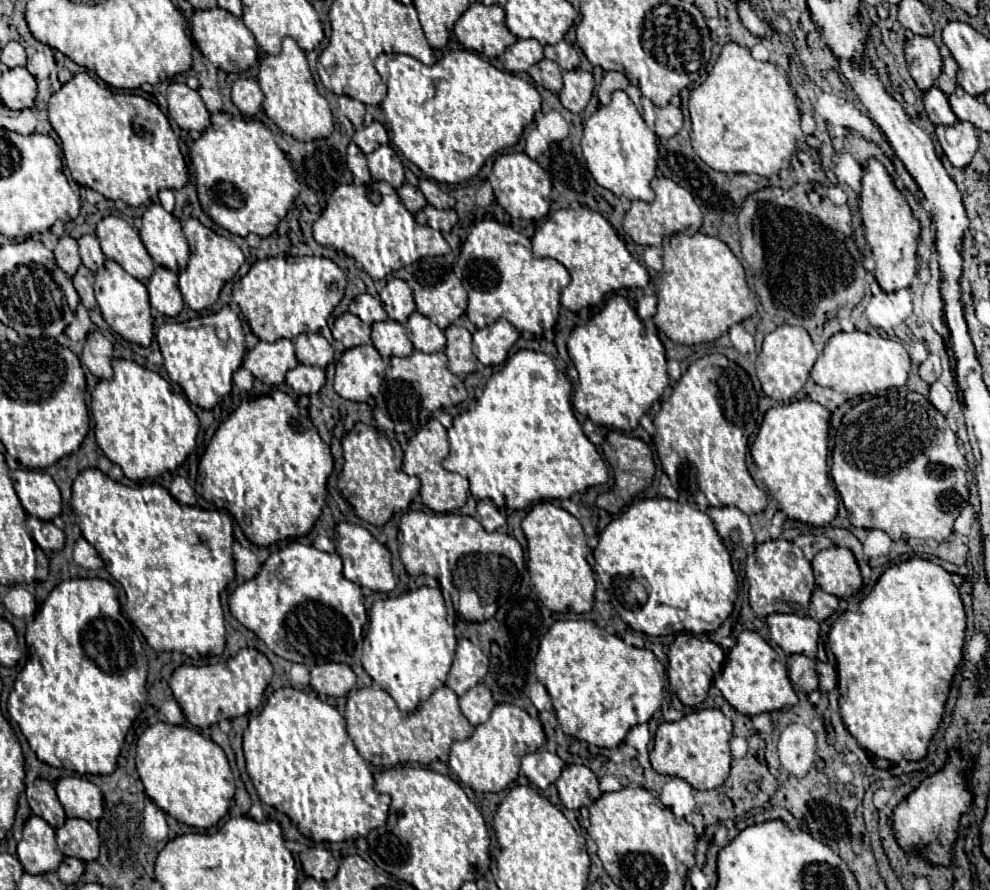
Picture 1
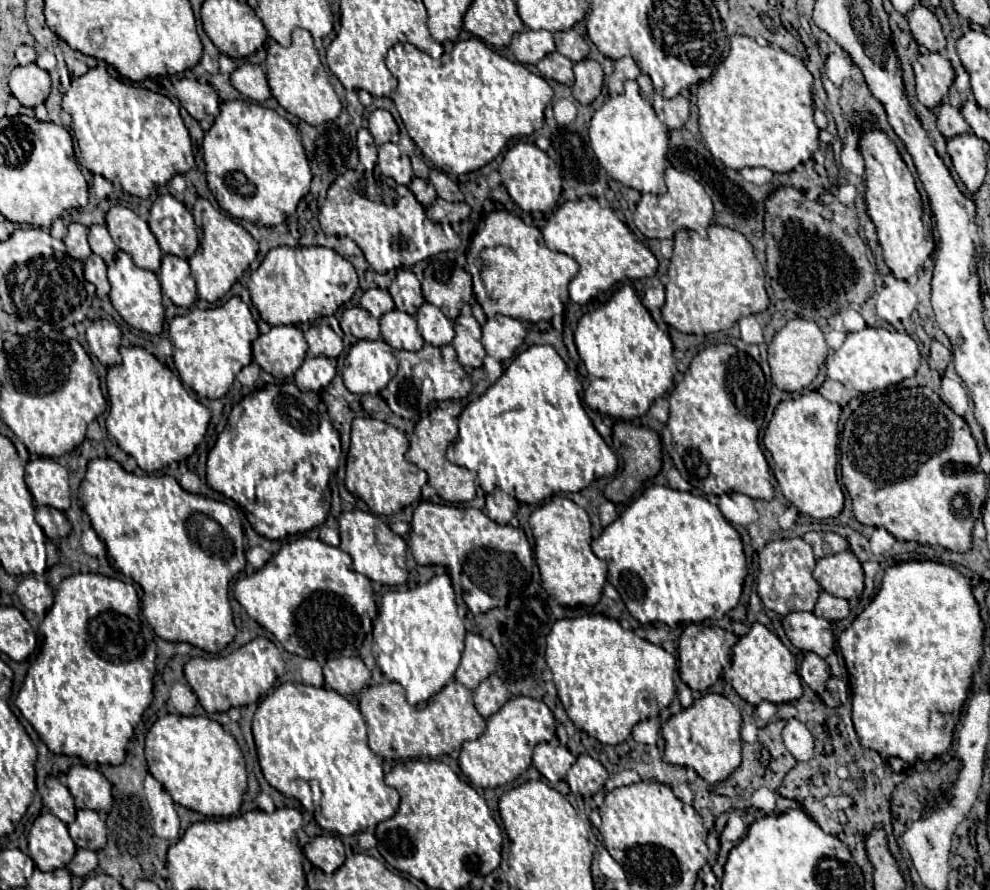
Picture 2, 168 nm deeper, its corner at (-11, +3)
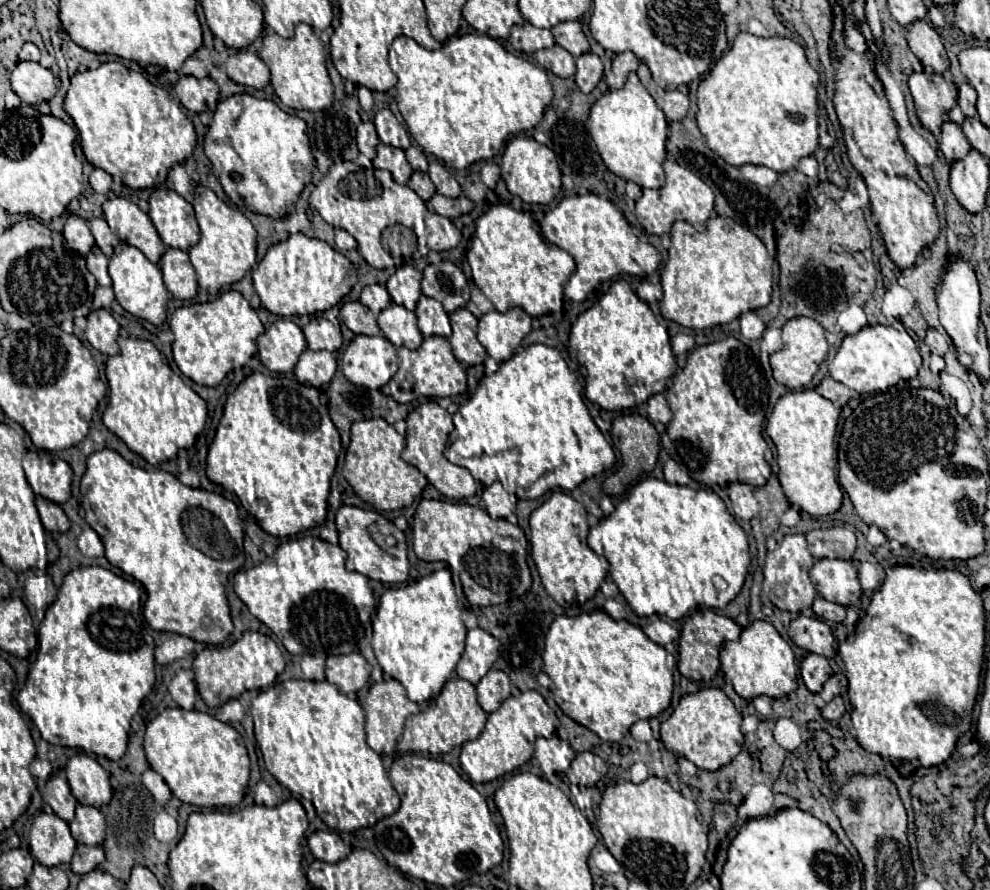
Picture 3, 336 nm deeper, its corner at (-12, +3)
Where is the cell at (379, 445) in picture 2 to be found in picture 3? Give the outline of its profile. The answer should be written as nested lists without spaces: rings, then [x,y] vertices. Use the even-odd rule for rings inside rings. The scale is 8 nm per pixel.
[[[383,418],[353,422],[351,426],[351,444],[345,454],[343,476],[351,484],[353,492],[377,510],[391,512],[407,508],[417,496],[421,496],[423,488],[427,486],[427,478],[415,466],[403,462],[403,448],[405,438],[397,434],[397,430]]]

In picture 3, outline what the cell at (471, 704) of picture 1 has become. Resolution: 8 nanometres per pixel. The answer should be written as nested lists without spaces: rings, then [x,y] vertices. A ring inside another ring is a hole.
[[[489,670],[477,684],[477,700],[485,712],[497,710],[509,696],[509,676],[501,670]]]

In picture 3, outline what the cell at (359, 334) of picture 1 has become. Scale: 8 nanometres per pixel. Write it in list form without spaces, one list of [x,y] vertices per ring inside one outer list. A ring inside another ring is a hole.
[[[345,302],[341,306],[341,320],[355,334],[367,334],[367,336],[381,334],[377,326],[377,316],[369,312],[369,308],[365,308],[361,302]]]

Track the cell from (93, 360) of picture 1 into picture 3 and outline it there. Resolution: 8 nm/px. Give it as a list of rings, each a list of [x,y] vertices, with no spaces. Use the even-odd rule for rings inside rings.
[[[99,308],[87,316],[85,338],[93,348],[97,348],[105,356],[113,356],[119,352],[119,344],[117,344],[119,324],[109,310]]]

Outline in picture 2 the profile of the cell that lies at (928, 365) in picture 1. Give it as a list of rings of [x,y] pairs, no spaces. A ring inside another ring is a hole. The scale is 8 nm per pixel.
[[[932,342],[932,348],[930,348],[930,358],[928,358],[928,364],[930,368],[938,370],[938,372],[944,372],[946,366],[950,364],[952,360],[952,352],[948,348],[944,348],[940,342]]]

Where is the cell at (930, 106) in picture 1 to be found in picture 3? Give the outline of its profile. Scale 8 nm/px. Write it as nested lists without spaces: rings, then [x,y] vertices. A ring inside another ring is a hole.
[[[947,120],[943,124],[943,132],[941,132],[941,138],[939,138],[939,150],[943,152],[943,156],[949,164],[961,160],[971,150],[961,128],[957,124],[953,124],[951,120]]]

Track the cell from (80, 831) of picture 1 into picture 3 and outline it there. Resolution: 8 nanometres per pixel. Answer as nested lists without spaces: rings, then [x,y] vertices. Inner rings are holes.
[[[79,804],[75,820],[69,826],[71,826],[73,838],[79,844],[91,844],[91,846],[103,844],[107,826],[105,826],[105,816],[97,808]]]

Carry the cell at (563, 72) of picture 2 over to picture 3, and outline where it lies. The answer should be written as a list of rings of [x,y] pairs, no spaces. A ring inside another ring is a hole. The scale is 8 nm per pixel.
[[[555,44],[553,48],[547,48],[547,50],[537,50],[535,60],[539,66],[553,72],[555,76],[561,76],[561,78],[575,76],[575,58],[559,44]]]

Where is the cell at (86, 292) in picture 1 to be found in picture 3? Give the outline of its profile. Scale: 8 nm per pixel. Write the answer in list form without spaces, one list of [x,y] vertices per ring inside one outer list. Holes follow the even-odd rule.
[[[97,246],[91,248],[91,252],[85,256],[85,260],[87,260],[89,272],[97,278],[97,282],[99,282],[101,286],[111,286],[111,278],[109,278],[109,272],[107,272],[107,262],[109,262],[109,258],[107,258]]]

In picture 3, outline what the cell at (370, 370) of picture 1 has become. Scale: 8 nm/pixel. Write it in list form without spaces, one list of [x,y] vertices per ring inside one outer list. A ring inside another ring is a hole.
[[[359,334],[343,354],[343,374],[365,388],[385,386],[397,372],[397,350],[385,336]]]

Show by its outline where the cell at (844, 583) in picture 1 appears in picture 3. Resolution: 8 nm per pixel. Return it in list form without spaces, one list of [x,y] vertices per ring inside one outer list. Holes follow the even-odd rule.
[[[823,558],[813,564],[809,578],[815,584],[819,596],[829,602],[849,606],[861,598],[859,576],[849,560]]]

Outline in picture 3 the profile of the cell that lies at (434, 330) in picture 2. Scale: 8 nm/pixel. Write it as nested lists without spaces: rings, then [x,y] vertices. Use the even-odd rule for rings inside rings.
[[[421,296],[415,308],[417,314],[417,326],[421,330],[423,336],[451,336],[451,326],[449,326],[449,316],[443,310],[443,306],[429,298],[429,296]]]

